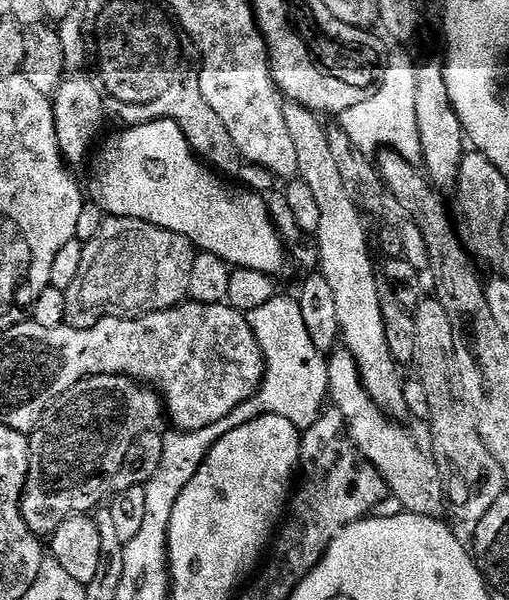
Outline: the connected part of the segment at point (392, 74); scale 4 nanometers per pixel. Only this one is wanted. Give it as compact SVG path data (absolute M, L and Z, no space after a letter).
M392 48L396 49L387 50L384 58L384 77L380 81L380 86L374 91L374 95L370 95L370 99L364 100L363 103L358 103L358 107L350 107L350 111L339 114L338 128L346 131L346 135L350 137L350 143L354 143L354 147L358 147L358 151L369 155L376 155L381 151L391 151L402 155L402 159L416 163L424 155L422 139L418 131L418 111L416 110L416 104L418 103L418 75L416 74L418 61L415 61L404 50L407 48Z

